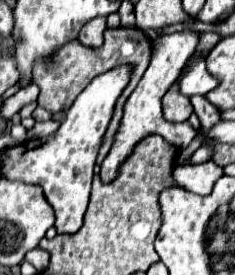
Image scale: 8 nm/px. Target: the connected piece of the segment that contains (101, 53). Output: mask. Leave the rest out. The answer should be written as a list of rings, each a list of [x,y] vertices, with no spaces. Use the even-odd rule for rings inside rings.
[[[109,28],[105,30],[105,42],[103,46],[99,48],[89,48],[89,46],[83,46],[79,40],[73,40],[73,42],[67,42],[65,48],[61,48],[61,54],[57,54],[57,66],[49,66],[49,70],[41,70],[41,66],[37,66],[37,78],[33,78],[33,82],[41,88],[41,94],[37,98],[37,104],[45,110],[51,110],[53,114],[59,112],[59,110],[68,110],[73,104],[75,98],[81,93],[81,90],[101,72],[107,72],[111,70],[113,66],[119,66],[119,64],[133,64],[135,70],[131,74],[131,82],[127,84],[127,88],[123,90],[121,98],[117,100],[115,104],[115,110],[106,130],[103,138],[102,146],[97,156],[96,164],[100,165],[107,156],[111,142],[114,141],[114,136],[119,128],[122,116],[123,108],[129,94],[135,90],[137,82],[139,82],[149,64],[149,58],[151,58],[151,44],[149,44],[149,38],[137,30],[137,28]]]

